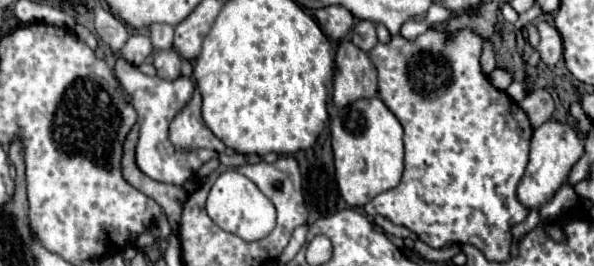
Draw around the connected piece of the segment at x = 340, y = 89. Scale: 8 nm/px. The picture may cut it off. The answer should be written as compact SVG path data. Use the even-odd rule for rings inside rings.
M344 39L336 51L336 61L334 61L334 105L336 107L346 107L358 99L374 97L376 95L376 67L370 61L368 53L362 51L360 47L354 47L348 39Z

